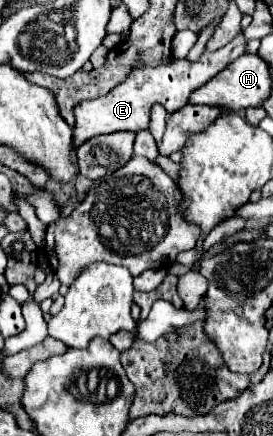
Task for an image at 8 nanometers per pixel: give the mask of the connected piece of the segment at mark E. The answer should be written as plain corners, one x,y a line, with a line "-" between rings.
239,33
231,43
227,43
223,49
213,53
203,53
197,63
189,63
187,59
175,59
169,65
159,67
139,67
131,73
131,79
123,81
115,89
111,89
105,97
97,97
93,101
81,101
77,107
73,107
75,113
75,127
73,127
73,147
77,149
85,141
97,135
105,133
117,133
117,131
139,131
149,129
149,107
153,103
161,103
167,113
177,111
177,107
187,105
189,93
213,79
219,71
223,71
231,61
235,61
239,55
245,53
247,41
243,33

